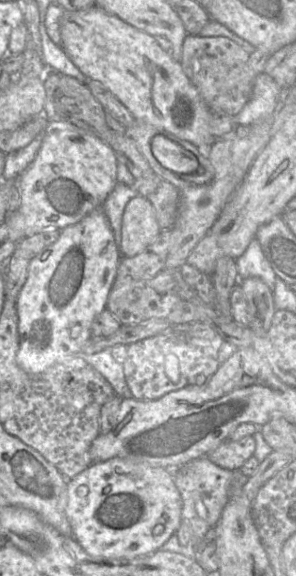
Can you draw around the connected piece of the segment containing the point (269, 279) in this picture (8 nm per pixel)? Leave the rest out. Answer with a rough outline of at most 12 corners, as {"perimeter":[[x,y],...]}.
{"perimeter":[[257,240],[235,259],[239,279],[277,277]]}

